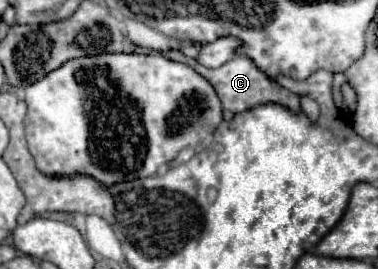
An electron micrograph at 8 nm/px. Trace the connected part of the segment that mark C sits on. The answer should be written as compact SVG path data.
M171 51L171 59L181 61L181 63L185 63L185 65L189 65L191 69L195 69L199 75L203 75L203 77L213 85L213 89L215 89L215 93L217 93L221 105L223 105L225 109L229 109L231 113L241 113L241 111L247 111L247 109L251 109L251 107L255 107L255 105L263 105L263 103L269 103L269 101L279 103L279 105L285 105L285 107L289 107L291 111L299 111L299 99L297 99L297 95L291 93L289 89L277 85L271 77L267 77L253 61L251 61L249 57L245 57L245 55L235 57L235 61L229 61L227 65L223 65L223 67L219 67L219 69L207 69L207 67L199 65L195 59L189 59L187 55L183 55L181 51L177 51L177 53Z

